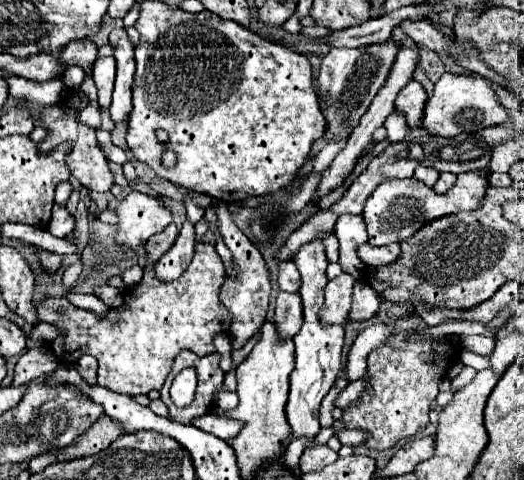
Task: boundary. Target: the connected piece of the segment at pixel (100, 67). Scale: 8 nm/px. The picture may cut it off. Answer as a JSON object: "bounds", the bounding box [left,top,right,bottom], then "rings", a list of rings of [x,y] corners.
{"bounds":[92,57,116,109],"rings":[[[98,57],[94,63],[92,79],[98,89],[98,103],[102,109],[110,107],[112,89],[114,89],[114,75],[116,75],[116,59],[114,57]]]}

